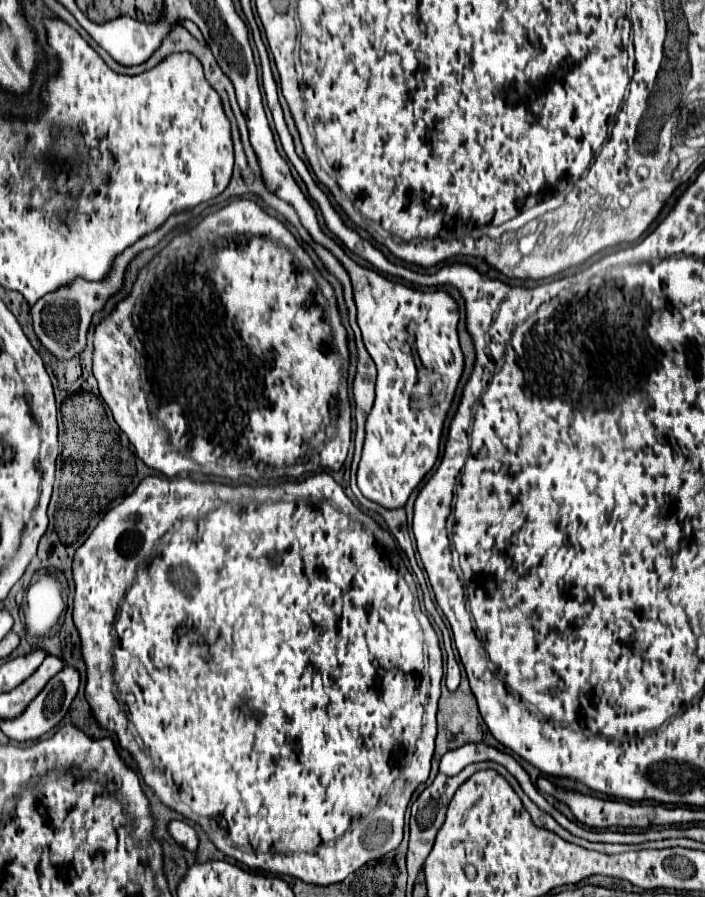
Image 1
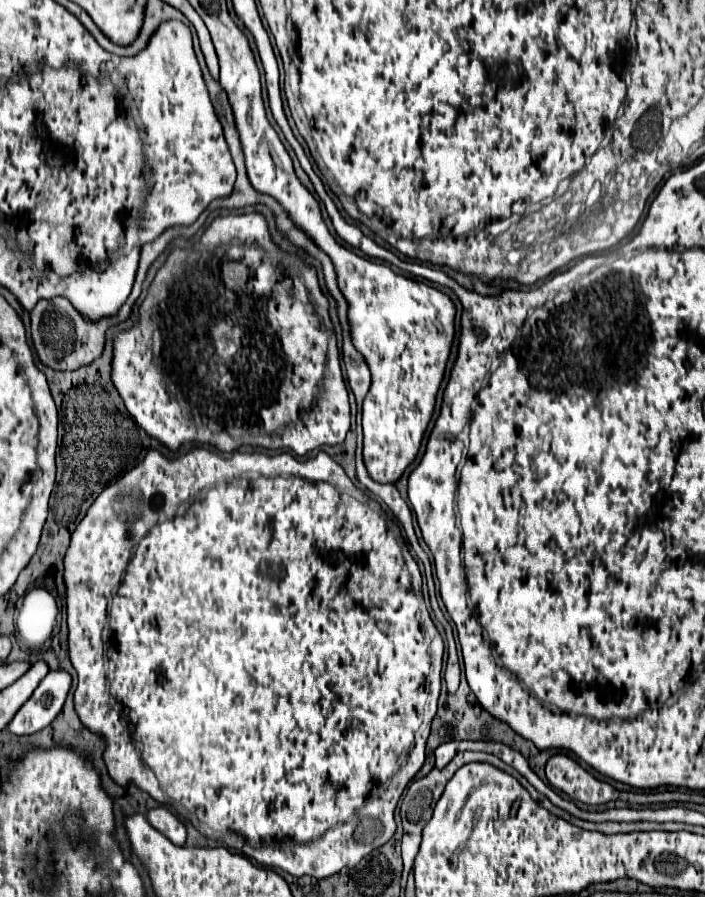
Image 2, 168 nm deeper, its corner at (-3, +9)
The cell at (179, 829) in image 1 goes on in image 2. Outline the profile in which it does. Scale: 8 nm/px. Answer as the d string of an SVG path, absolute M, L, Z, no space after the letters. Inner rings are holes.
M153 808L153 810L149 810L147 820L161 834L165 834L175 846L185 846L185 842L187 842L187 830L185 830L183 822L175 814L171 814L167 808Z

